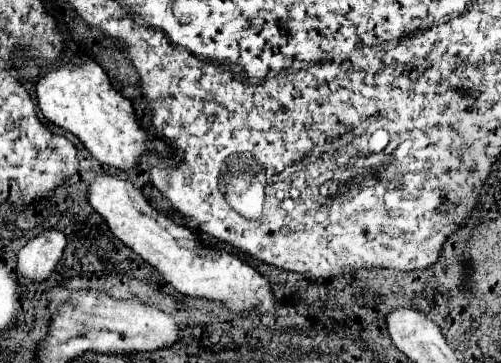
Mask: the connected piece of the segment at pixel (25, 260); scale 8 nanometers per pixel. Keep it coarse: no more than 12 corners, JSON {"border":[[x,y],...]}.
{"border":[[47,229],[17,255],[17,269],[29,281],[51,275],[67,237]]}

